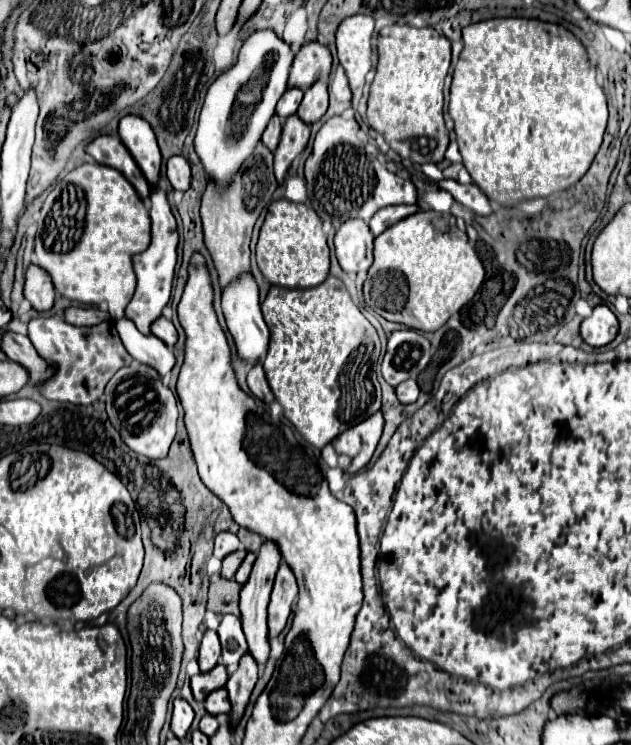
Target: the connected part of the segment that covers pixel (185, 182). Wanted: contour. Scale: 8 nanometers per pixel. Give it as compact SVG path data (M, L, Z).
M172 156L168 158L166 164L166 176L170 180L170 184L174 186L174 190L188 190L190 186L190 164L186 162L184 156Z

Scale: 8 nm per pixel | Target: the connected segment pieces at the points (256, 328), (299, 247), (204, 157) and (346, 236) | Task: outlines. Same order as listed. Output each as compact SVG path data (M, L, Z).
M250 272L240 274L238 278L234 278L222 292L222 310L224 310L224 318L226 318L226 326L236 342L238 354L248 362L260 362L266 352L268 352L268 340L270 340L270 332L268 326L262 318L260 312L260 302L258 302L258 284L254 280L254 276Z
M286 198L270 204L260 238L256 244L256 262L274 286L312 288L326 280L330 266L330 248L322 232L322 220L306 204L296 204Z
M256 30L244 40L236 64L218 76L208 88L194 146L206 174L218 182L218 186L226 188L240 170L242 162L252 156L256 142L274 114L276 102L288 88L292 60L294 52L290 44L278 38L274 30Z
M364 220L344 222L338 228L338 232L334 236L334 246L336 246L336 258L344 272L358 274L358 272L366 272L370 268L372 240L374 240L374 236Z

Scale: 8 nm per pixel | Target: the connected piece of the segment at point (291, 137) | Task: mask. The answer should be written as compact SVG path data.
M296 114L288 116L282 128L282 138L280 144L274 152L274 172L276 172L276 180L278 184L284 182L286 170L290 168L292 160L306 148L310 138L310 126L306 122L300 122L300 118L296 118Z

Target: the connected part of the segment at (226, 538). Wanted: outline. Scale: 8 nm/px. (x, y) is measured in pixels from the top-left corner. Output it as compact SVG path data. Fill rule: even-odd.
M220 532L220 534L216 536L214 556L222 560L224 556L228 556L228 554L232 554L232 552L240 550L240 548L242 548L242 546L240 546L240 540L238 540L238 536L236 536L236 534L232 534L232 532Z

